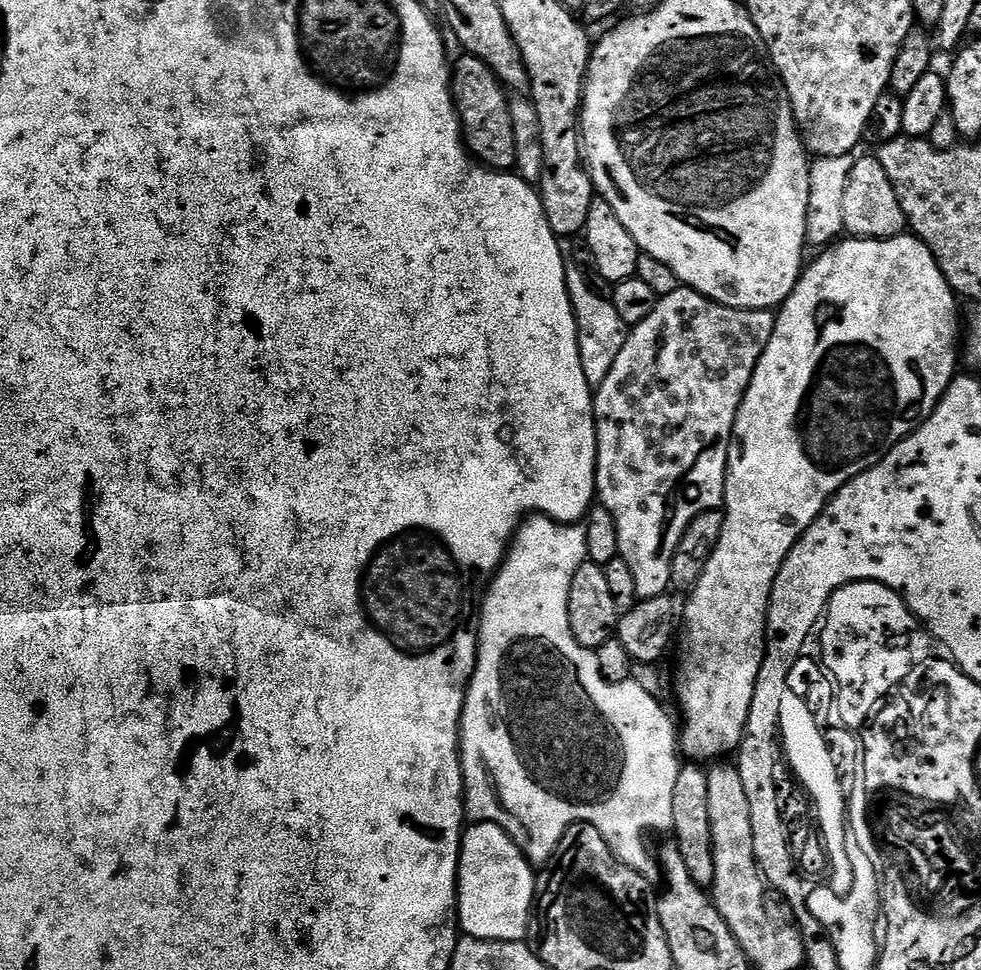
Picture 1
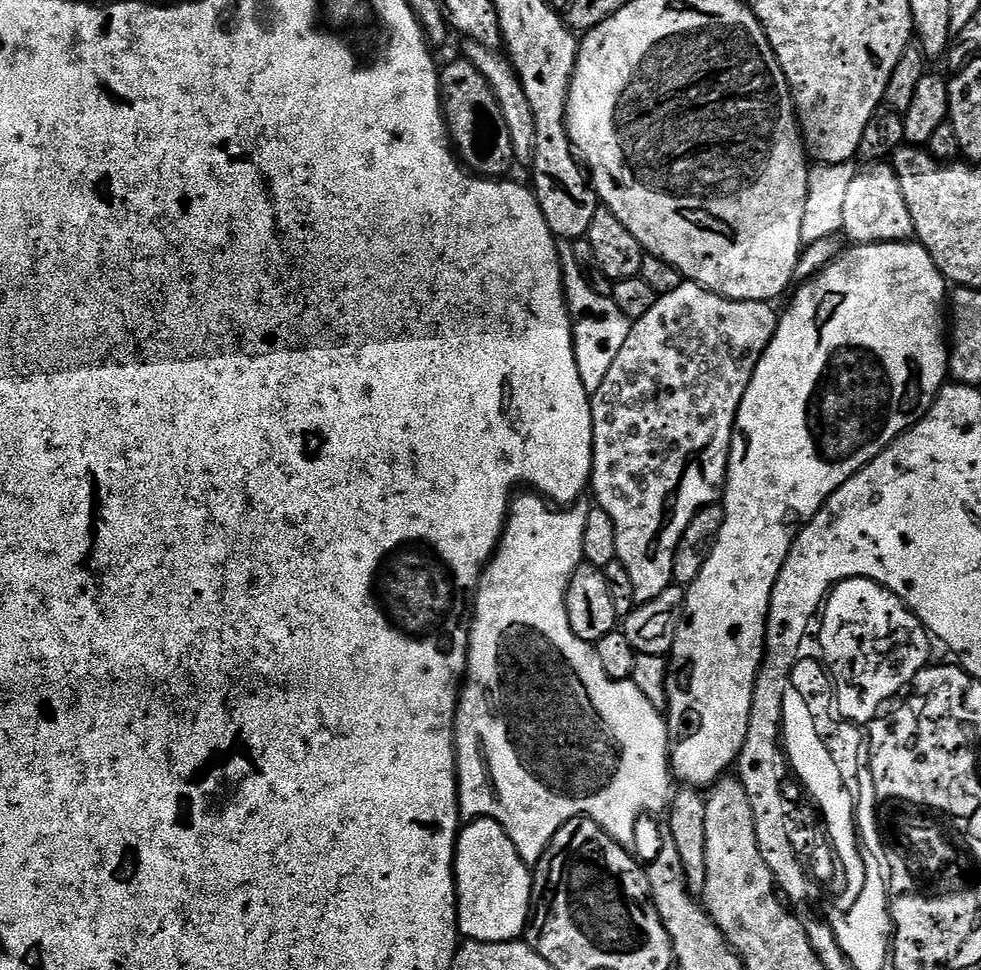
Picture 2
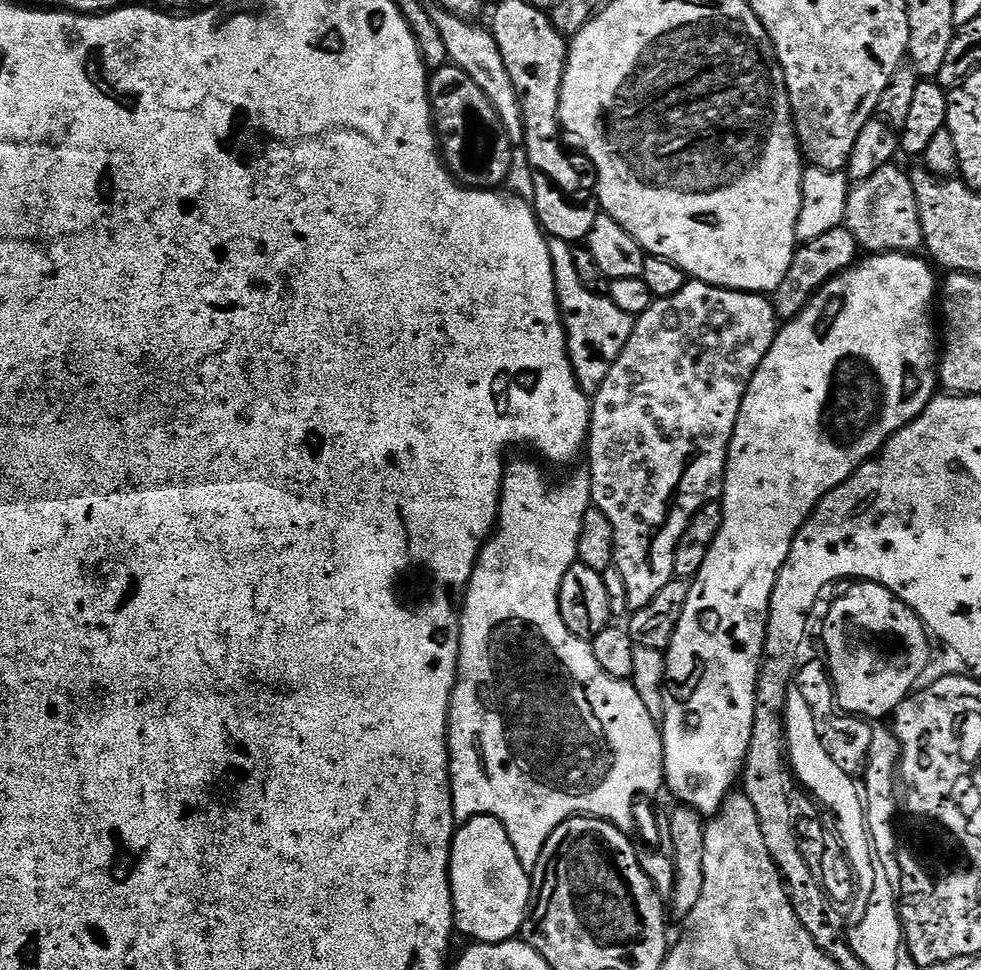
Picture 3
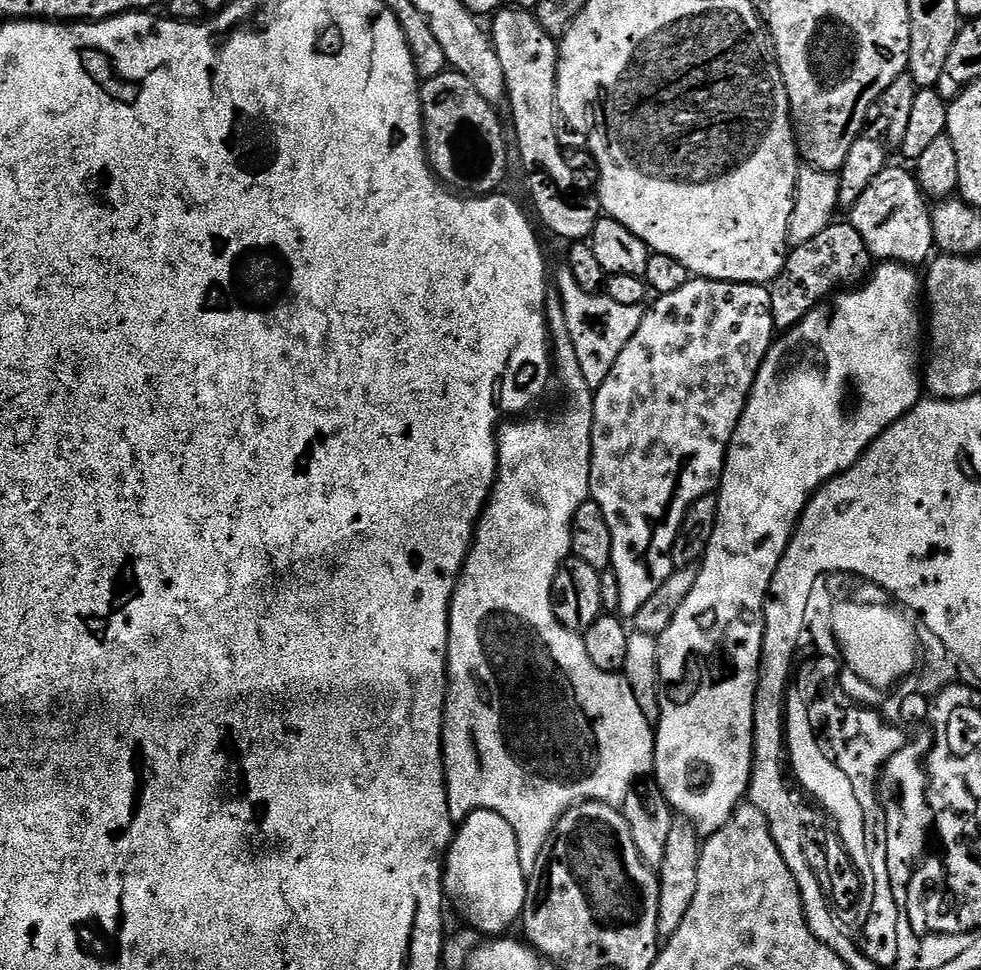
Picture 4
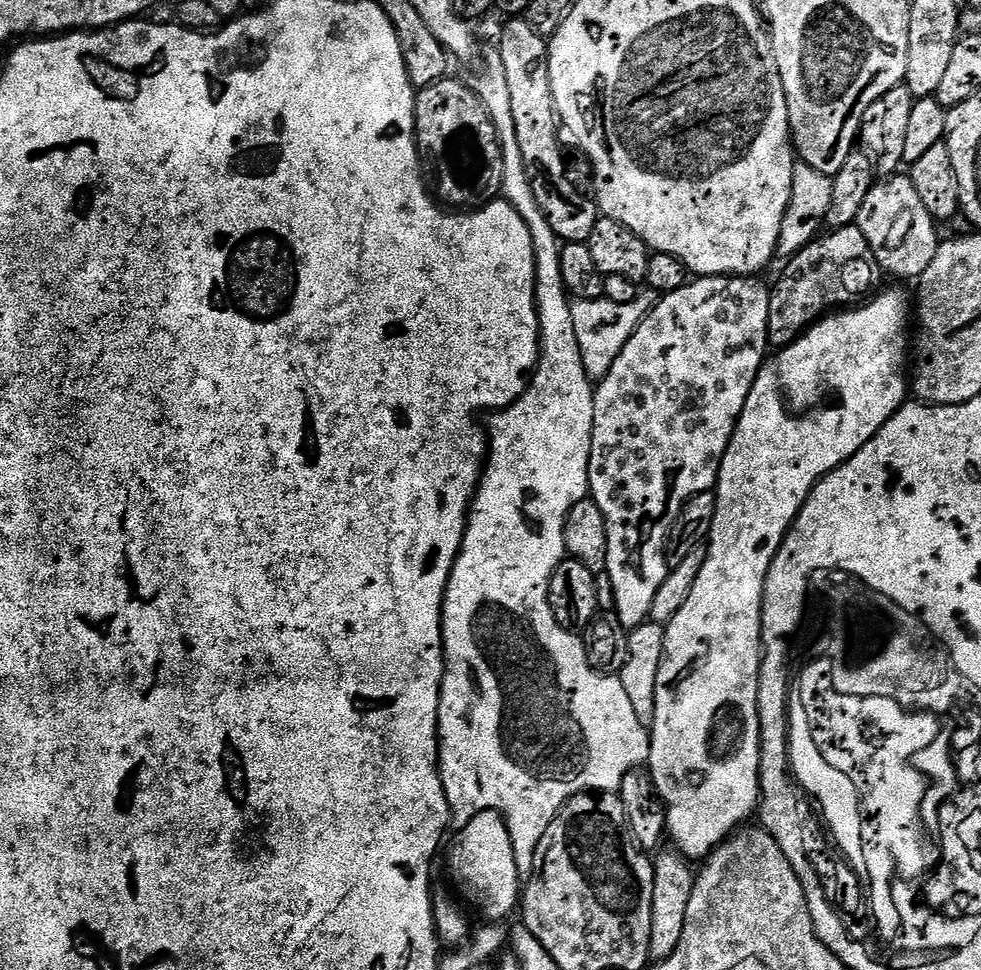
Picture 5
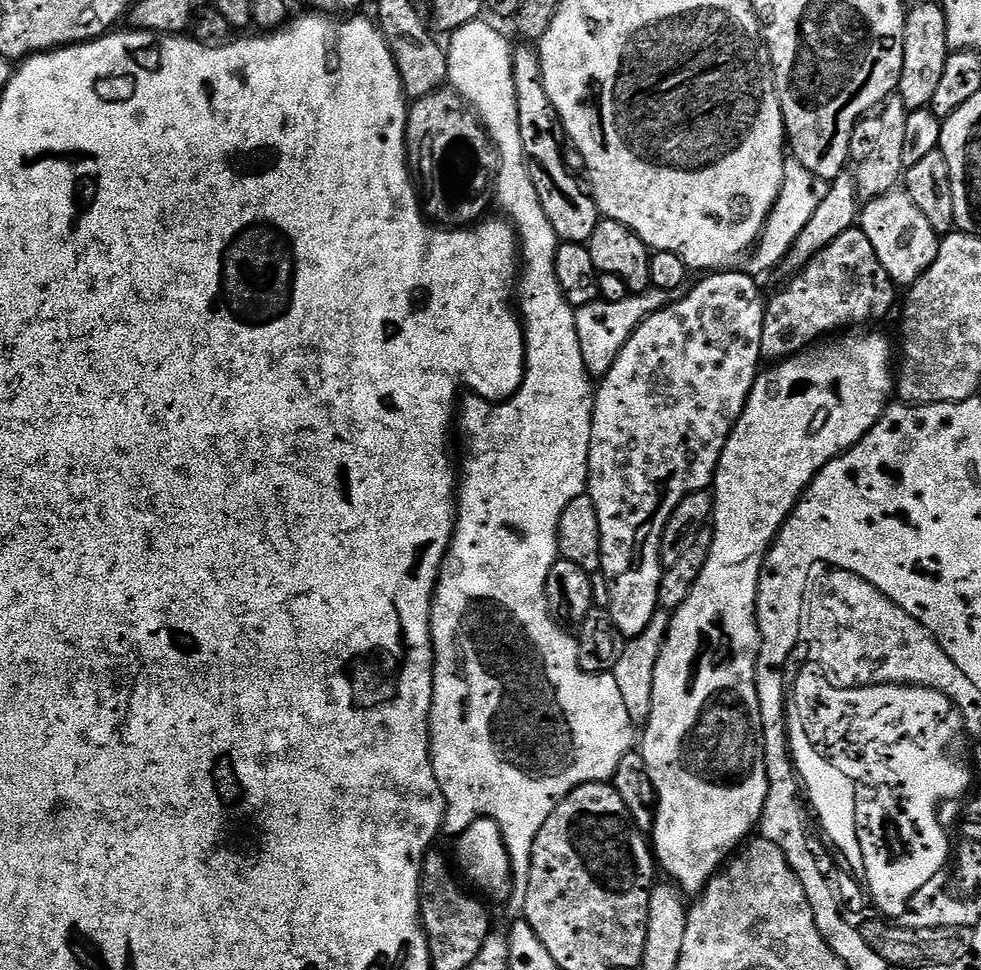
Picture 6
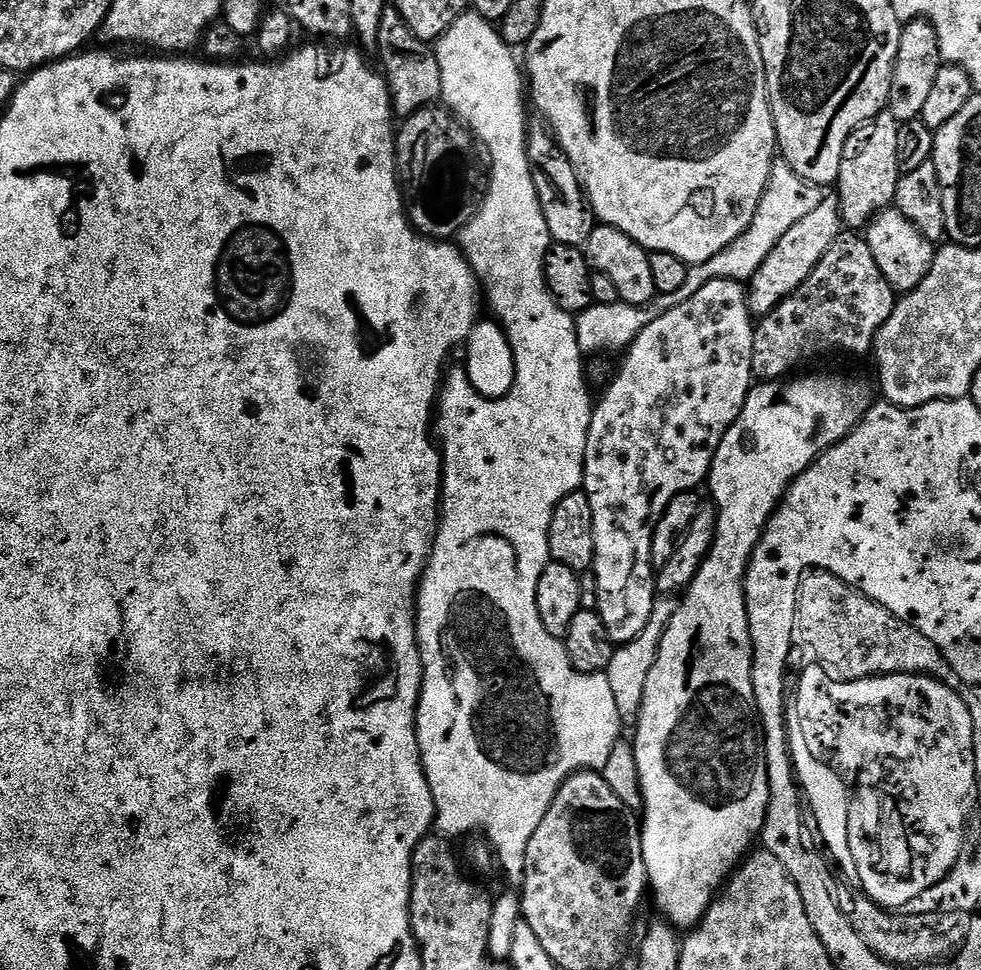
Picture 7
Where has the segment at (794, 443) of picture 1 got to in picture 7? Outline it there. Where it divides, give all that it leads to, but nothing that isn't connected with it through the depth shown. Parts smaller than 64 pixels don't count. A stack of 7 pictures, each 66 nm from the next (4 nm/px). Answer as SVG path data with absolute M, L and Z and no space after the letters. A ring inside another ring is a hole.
M804 376L801 380L785 378L779 382L760 382L748 391L746 402L740 411L740 417L726 430L722 442L712 459L712 469L708 471L707 487L712 487L711 503L718 509L716 514L716 537L712 543L704 565L698 570L694 582L683 593L684 601L675 605L670 622L664 631L660 649L656 655L654 666L650 670L650 678L646 678L646 690L640 707L640 718L634 725L636 740L634 747L638 758L638 778L640 793L644 799L642 823L640 824L640 841L642 842L642 858L646 862L648 882L651 891L656 891L656 904L660 907L659 915L669 924L680 930L691 930L700 923L708 907L712 905L718 889L736 871L738 865L749 855L753 847L752 839L759 837L764 831L764 819L768 813L770 786L768 785L768 755L764 753L765 730L760 722L760 711L754 698L752 685L752 639L748 625L748 611L744 597L744 576L748 573L748 563L752 560L752 551L758 546L760 535L768 519L776 512L777 507L789 486L798 479L827 448L833 448L842 438L846 438L860 424L860 420L868 413L874 403L874 397L860 380L851 380L848 376Z

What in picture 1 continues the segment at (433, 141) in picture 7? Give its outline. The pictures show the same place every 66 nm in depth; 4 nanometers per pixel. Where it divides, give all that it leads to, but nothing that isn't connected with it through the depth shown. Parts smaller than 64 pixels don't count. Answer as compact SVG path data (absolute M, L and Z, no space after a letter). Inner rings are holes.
M460 54L460 57L455 57L454 71L452 74L452 95L456 101L456 112L460 116L460 131L464 133L464 138L468 146L468 151L472 153L473 157L479 163L483 164L485 168L493 172L506 172L516 167L516 147L514 146L514 122L510 118L510 96L503 84L500 83L498 77L494 74L494 70L490 70L490 66L486 66L486 62L482 62L482 58L477 56L469 56L467 54Z

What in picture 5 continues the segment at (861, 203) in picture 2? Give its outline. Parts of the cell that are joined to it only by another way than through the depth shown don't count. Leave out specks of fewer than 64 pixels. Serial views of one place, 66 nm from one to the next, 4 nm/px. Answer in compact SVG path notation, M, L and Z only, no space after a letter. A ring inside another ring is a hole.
M907 175L892 176L881 184L880 181L873 183L854 223L862 230L862 234L866 234L866 242L870 242L876 267L881 273L889 272L900 280L916 282L926 270L926 266L934 262L934 254L938 247L937 221L922 206L922 200L918 198Z

